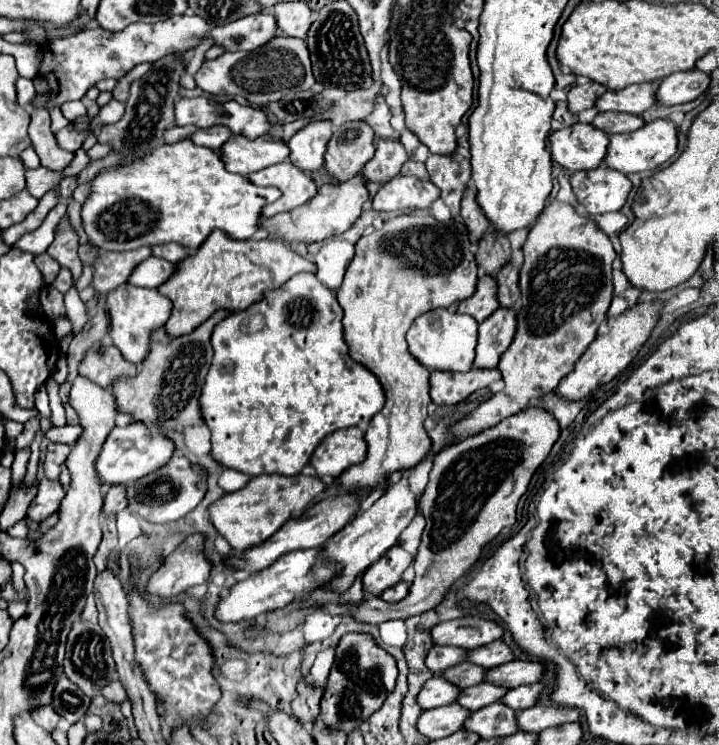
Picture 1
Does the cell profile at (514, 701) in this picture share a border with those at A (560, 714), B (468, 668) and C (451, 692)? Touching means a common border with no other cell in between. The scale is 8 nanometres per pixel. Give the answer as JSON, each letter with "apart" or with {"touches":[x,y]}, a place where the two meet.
{"A":{"touches":[527,708]},"B":"apart","C":"apart"}

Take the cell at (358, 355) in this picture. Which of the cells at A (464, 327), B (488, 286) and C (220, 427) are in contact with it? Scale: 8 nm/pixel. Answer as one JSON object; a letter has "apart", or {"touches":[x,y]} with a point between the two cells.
{"A":{"touches":[409,329]},"B":{"touches":[472,294]},"C":{"touches":[359,362]}}

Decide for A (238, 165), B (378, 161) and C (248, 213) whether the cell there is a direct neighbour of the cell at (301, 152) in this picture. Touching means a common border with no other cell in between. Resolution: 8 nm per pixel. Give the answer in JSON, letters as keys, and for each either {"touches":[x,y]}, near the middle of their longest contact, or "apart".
{"A":{"touches":[289,151]},"B":"apart","C":"apart"}

